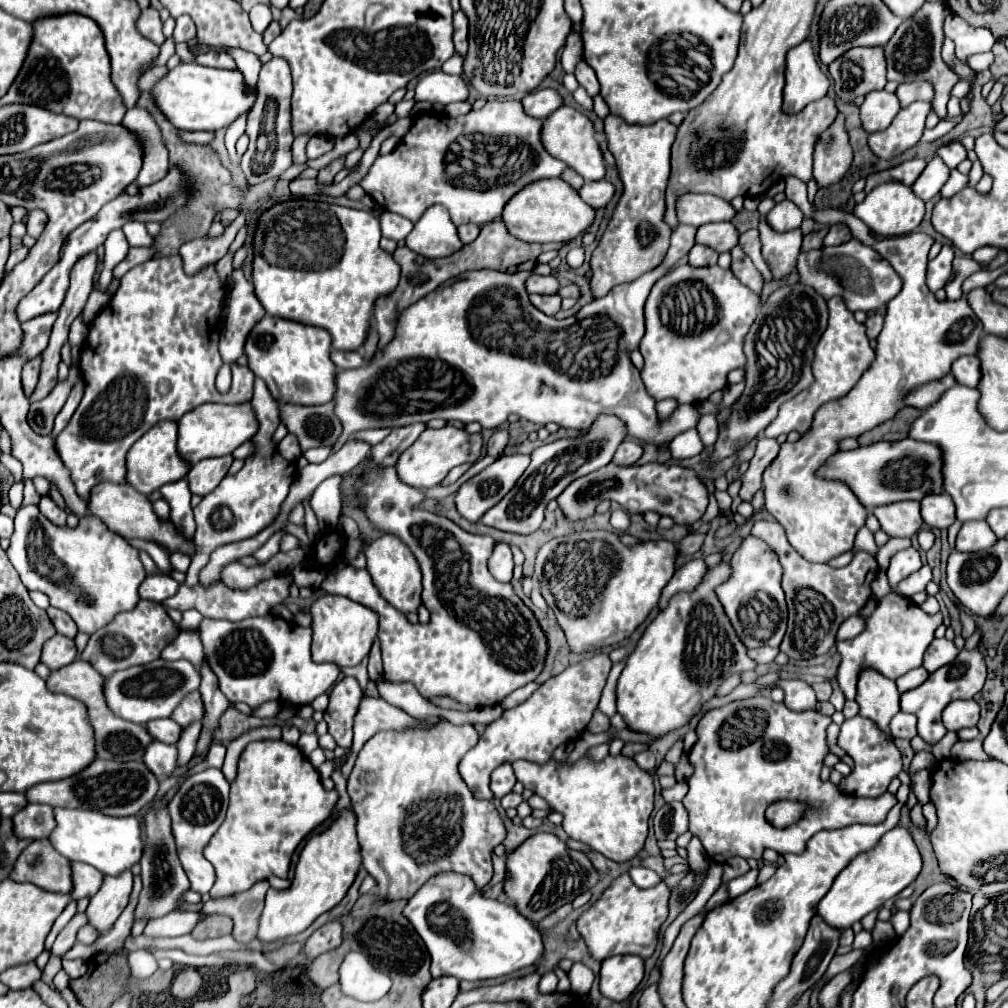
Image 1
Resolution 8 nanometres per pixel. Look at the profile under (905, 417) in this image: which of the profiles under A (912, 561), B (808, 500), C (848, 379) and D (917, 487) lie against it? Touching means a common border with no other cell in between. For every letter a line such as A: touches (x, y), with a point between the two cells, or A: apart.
A: apart
B: touches (880, 423)
C: apart
D: touches (883, 440)

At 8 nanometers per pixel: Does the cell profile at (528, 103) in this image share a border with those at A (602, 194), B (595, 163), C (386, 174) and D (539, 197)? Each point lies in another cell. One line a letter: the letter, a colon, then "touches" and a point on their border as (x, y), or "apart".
A: apart
B: touches (552, 111)
C: touches (526, 113)
D: apart

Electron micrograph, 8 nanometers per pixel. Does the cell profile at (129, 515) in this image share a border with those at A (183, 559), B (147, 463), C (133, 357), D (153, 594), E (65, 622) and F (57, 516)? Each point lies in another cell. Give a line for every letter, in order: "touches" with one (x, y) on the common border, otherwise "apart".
A: touches (182, 551)
B: touches (139, 491)
C: touches (102, 481)
D: apart
E: apart
F: apart

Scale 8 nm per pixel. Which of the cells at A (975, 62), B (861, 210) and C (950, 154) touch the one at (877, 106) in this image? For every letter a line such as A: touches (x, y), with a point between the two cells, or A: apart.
A: apart
B: apart
C: apart

